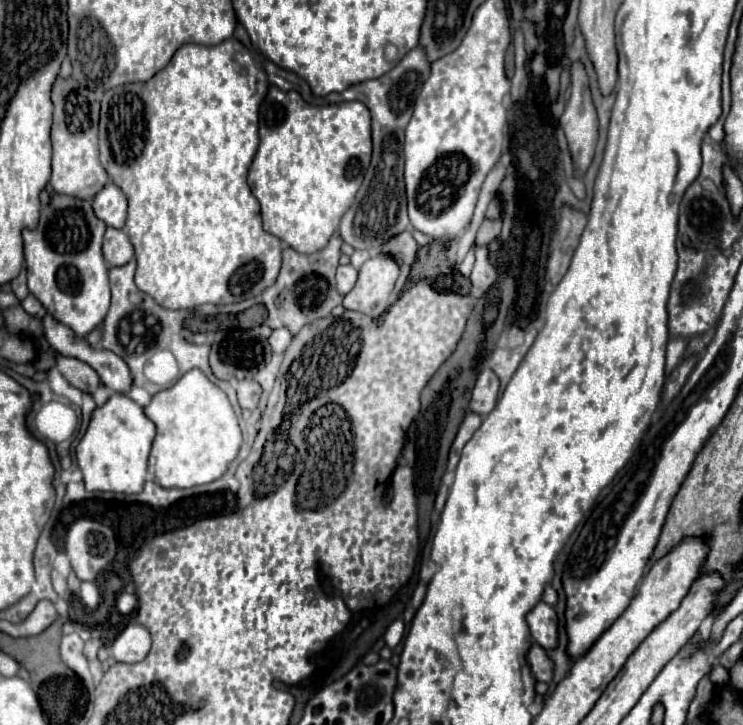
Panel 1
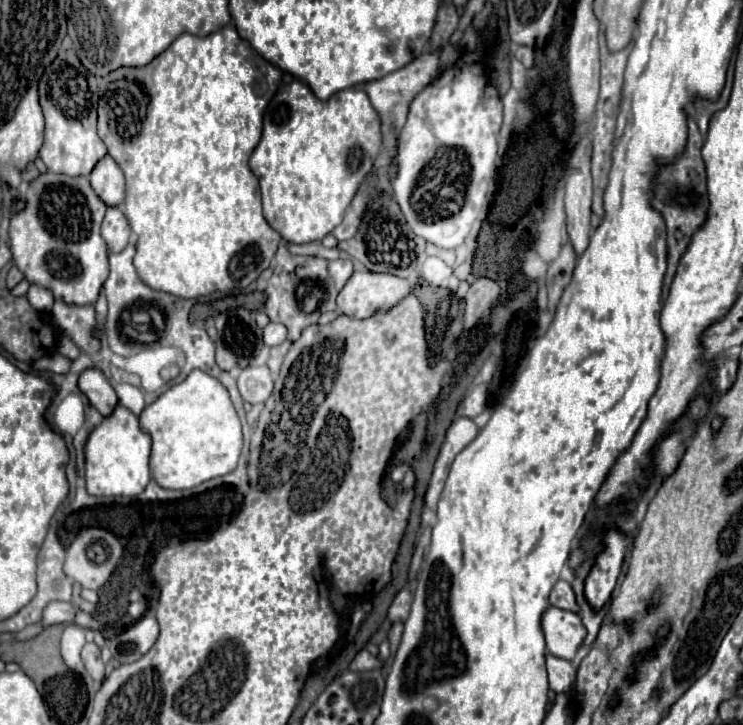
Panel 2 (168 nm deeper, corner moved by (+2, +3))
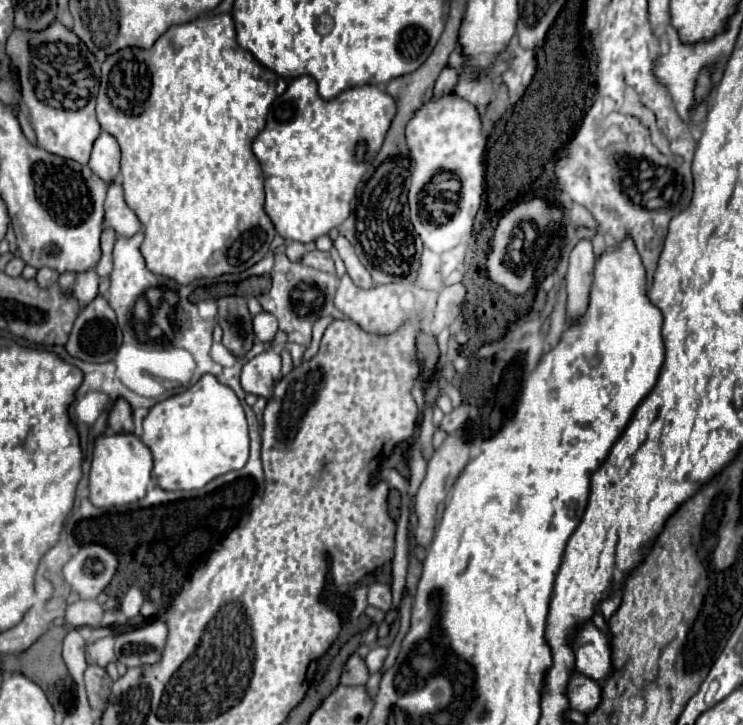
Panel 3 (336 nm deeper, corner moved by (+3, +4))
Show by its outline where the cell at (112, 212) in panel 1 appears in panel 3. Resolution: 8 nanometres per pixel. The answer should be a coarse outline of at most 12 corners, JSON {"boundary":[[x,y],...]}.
{"boundary":[[100,132],[88,166],[106,182],[120,172],[120,146]]}

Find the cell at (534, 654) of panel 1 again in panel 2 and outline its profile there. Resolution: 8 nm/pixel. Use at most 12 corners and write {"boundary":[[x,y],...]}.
{"boundary":[[545,655],[549,687],[555,693],[569,691],[575,669],[569,661]]}

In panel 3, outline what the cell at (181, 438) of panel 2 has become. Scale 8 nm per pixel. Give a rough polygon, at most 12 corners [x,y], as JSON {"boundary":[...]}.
{"boundary":[[204,374],[144,418],[162,490],[248,460],[234,390]]}

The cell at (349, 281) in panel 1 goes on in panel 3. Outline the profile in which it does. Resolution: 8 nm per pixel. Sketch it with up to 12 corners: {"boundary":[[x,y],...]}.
{"boundary":[[312,250],[300,262],[334,274],[330,252]]}

